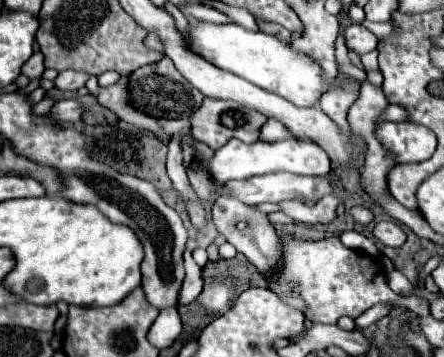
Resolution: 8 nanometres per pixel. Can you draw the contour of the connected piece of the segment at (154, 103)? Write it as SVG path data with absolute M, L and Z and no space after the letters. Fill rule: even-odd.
M163 58L161 62L147 64L137 68L135 72L129 74L129 102L131 106L137 106L143 114L153 116L153 118L189 118L203 102L203 94L191 86L173 66L171 58Z

